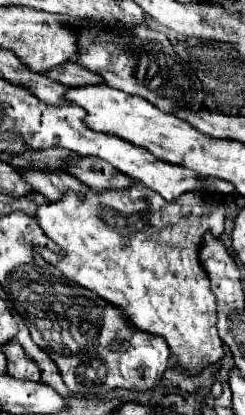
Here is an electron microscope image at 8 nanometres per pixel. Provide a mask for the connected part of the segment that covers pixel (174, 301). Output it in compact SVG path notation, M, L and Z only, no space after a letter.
M144 185L126 191L102 193L90 189L84 201L80 201L76 193L68 193L62 197L62 201L42 205L36 213L44 233L58 243L66 255L62 257L48 253L48 249L40 249L40 255L58 267L68 281L94 291L98 297L118 307L132 329L164 337L172 357L176 357L176 363L182 367L182 373L194 377L206 367L216 365L224 355L224 345L216 331L216 297L210 291L208 273L198 259L198 249L204 243L204 235L212 233L214 237L220 237L224 231L224 211L224 203L210 201L200 193L186 193L168 203L156 191L146 189Z

